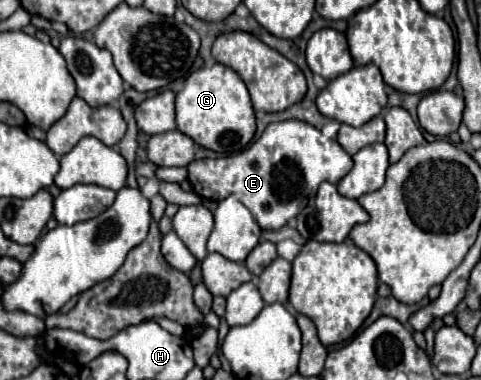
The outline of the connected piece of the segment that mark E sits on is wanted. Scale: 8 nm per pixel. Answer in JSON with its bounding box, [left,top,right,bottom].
[187,119,351,231]

